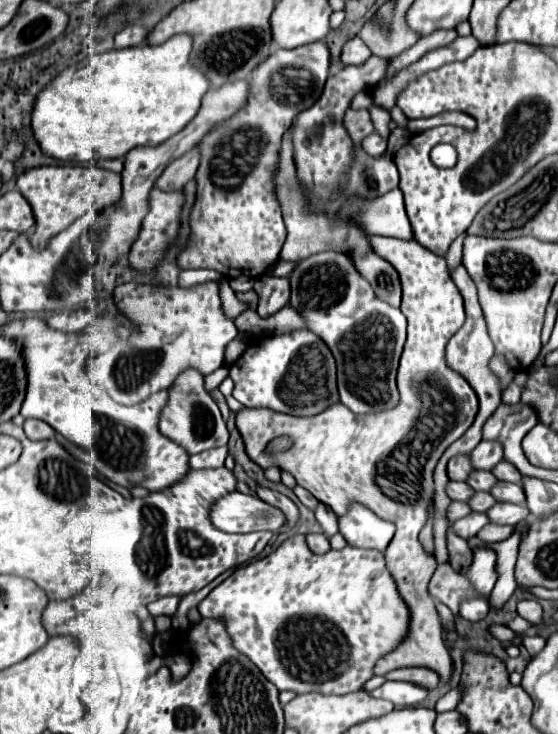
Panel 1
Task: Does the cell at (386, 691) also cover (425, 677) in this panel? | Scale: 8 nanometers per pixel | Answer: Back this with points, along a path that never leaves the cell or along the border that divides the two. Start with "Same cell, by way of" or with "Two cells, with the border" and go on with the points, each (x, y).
Two cells, with the border (387, 680), (409, 681), (412, 683), (417, 683), (422, 687), (426, 687), (426, 689), (429, 689), (430, 691)

